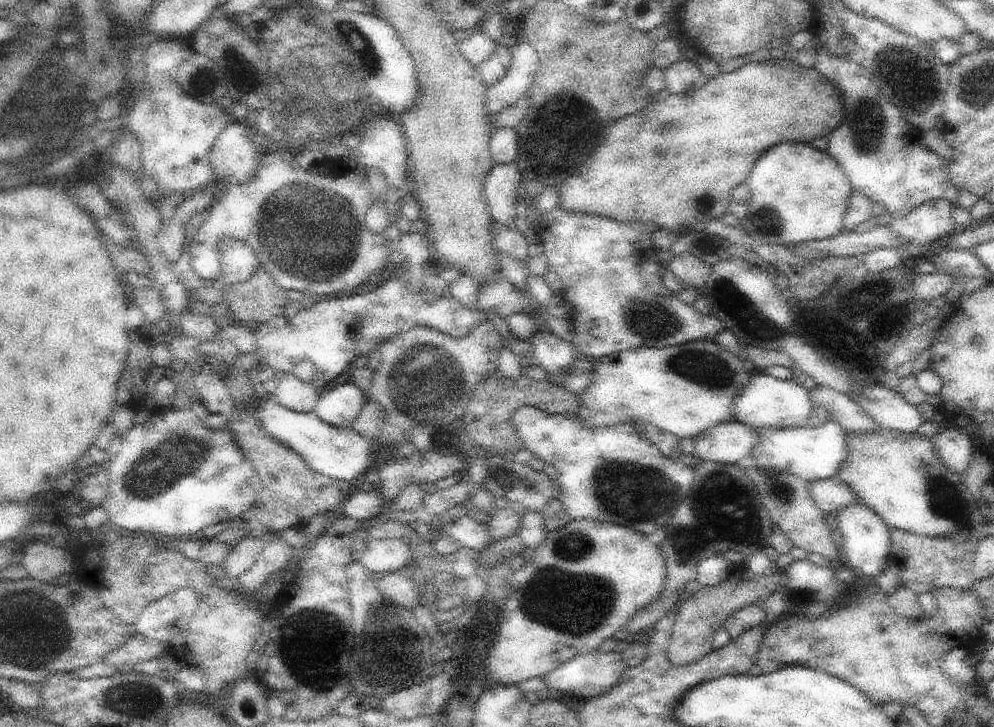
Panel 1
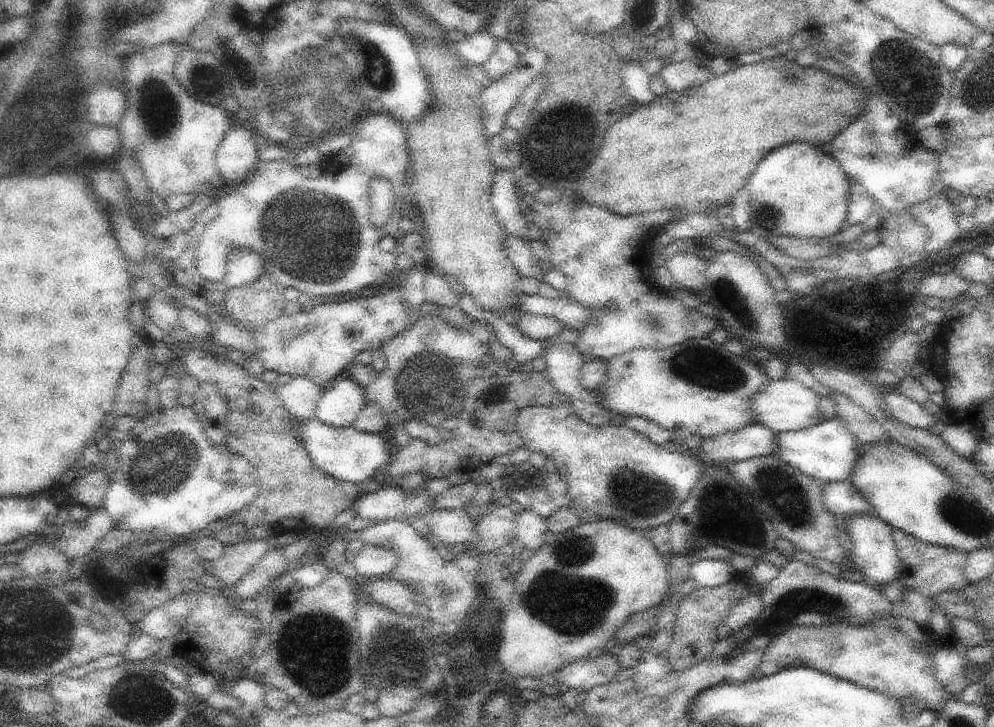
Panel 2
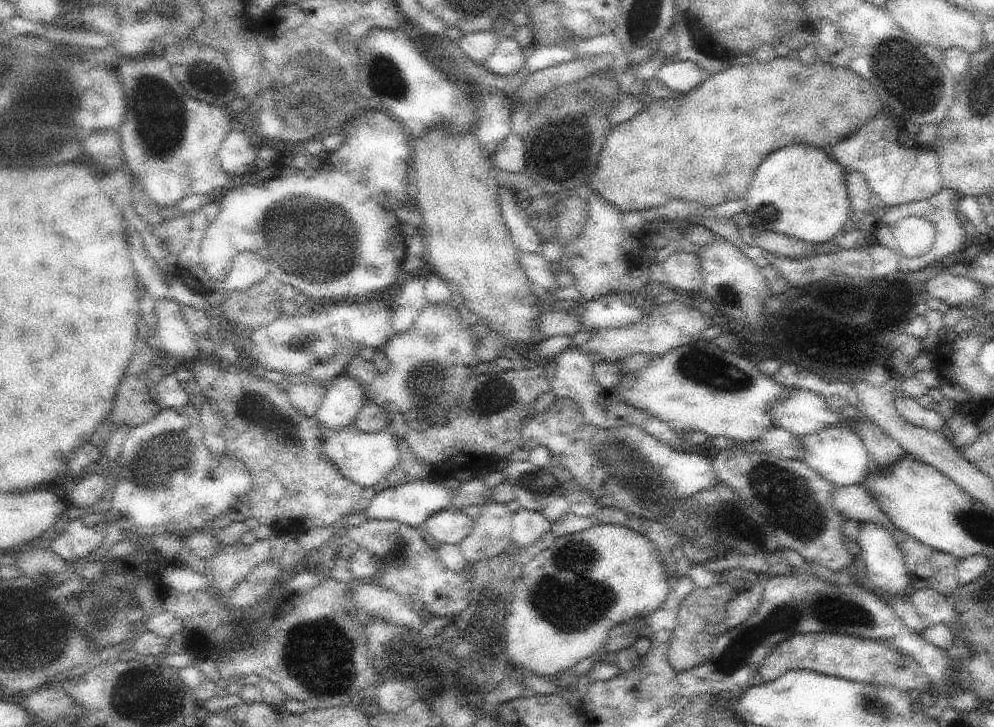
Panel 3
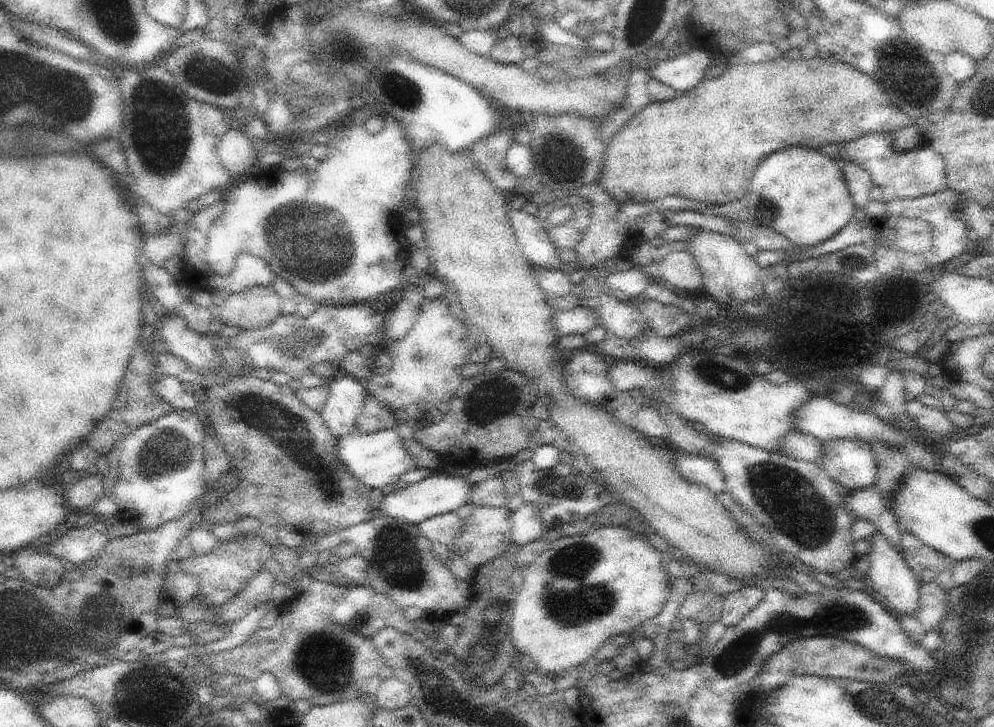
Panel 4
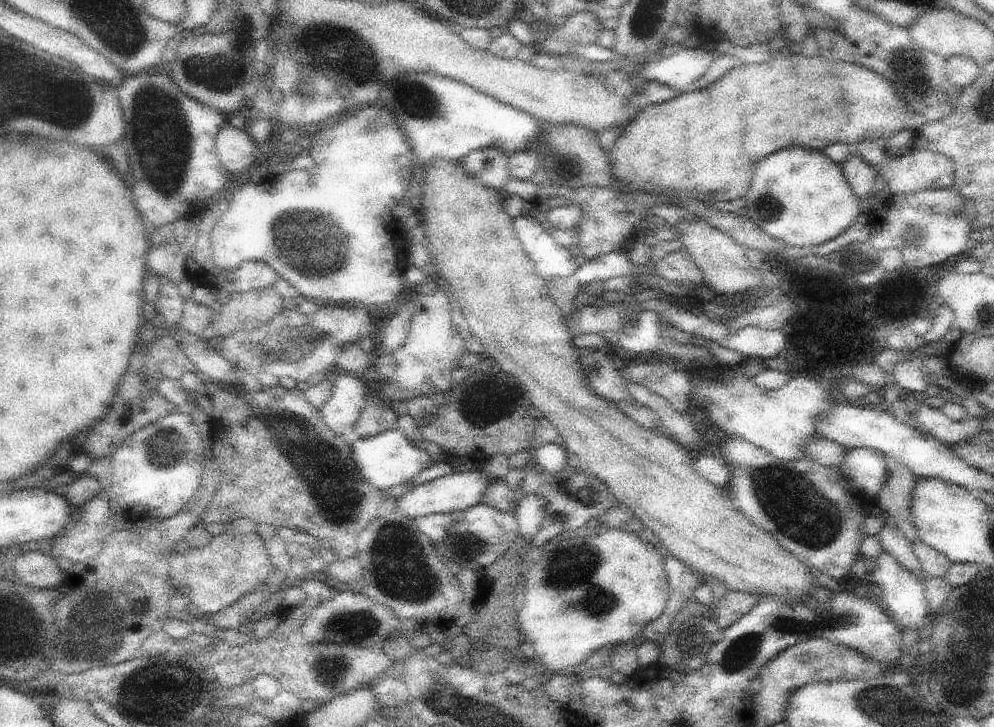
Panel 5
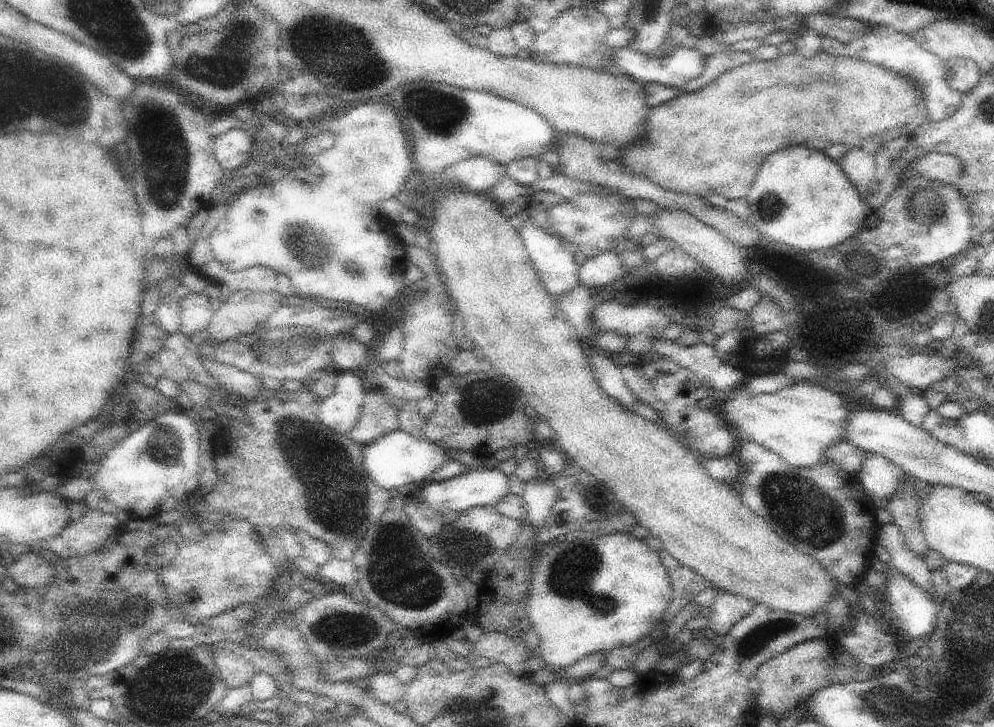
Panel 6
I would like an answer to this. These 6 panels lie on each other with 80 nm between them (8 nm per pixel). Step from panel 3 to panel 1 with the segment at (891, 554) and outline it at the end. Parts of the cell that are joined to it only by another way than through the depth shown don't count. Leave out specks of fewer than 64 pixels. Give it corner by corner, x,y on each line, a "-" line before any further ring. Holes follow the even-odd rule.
861,499
850,506
846,506
846,508
842,508
842,510
838,510
838,514
835,515
838,524
837,529
842,533
844,540
842,563
851,566
862,577
876,582
878,574
886,566
890,550
894,548
894,532

